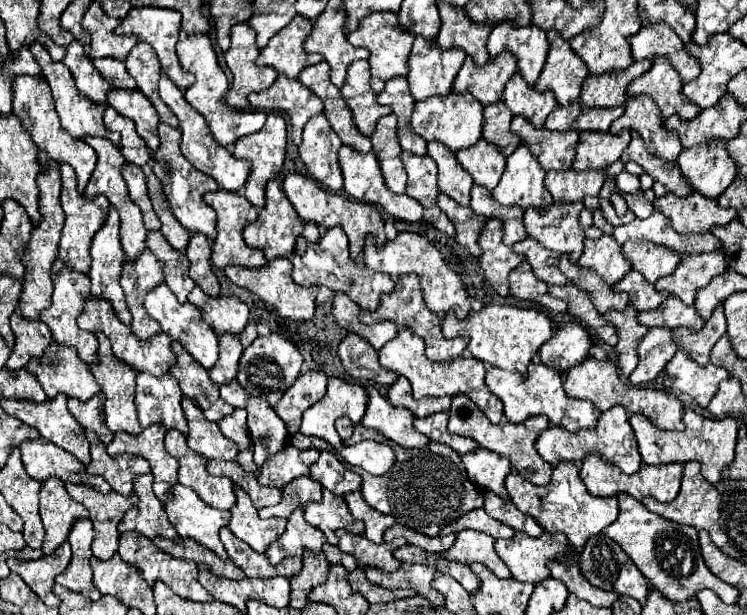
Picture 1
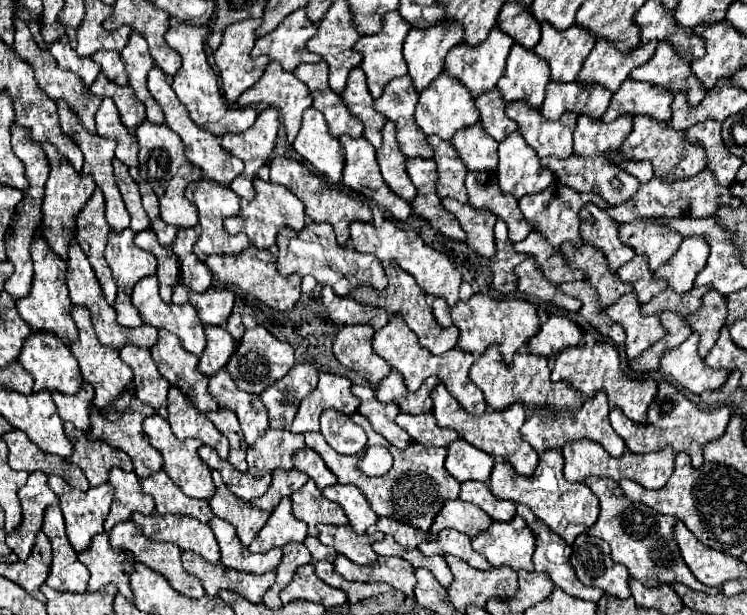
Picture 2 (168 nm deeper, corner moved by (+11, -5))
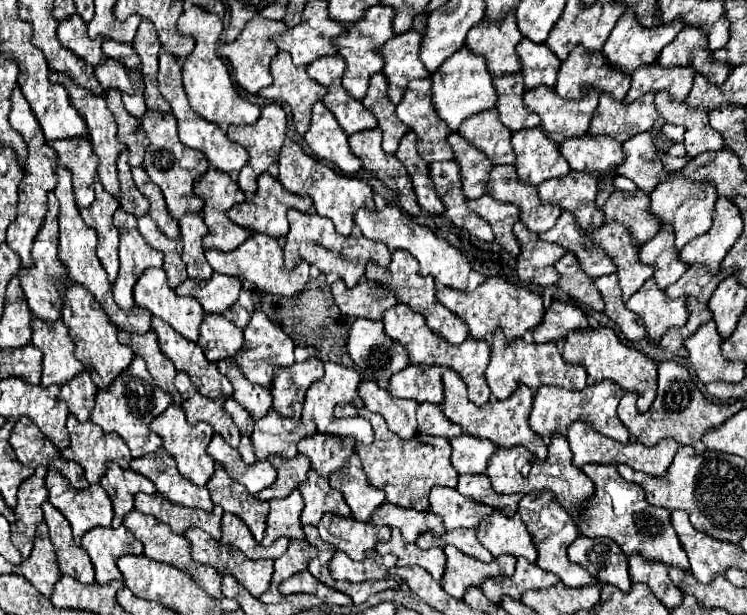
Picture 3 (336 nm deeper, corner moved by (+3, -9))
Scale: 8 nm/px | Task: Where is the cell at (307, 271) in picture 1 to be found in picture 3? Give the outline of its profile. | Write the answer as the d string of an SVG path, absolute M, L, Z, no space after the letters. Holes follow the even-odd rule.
M288 209L288 221L290 221L290 231L284 243L284 259L288 269L298 259L306 259L310 265L318 265L322 273L336 273L340 279L344 279L344 283L348 283L346 287L354 287L362 279L364 269L370 261L376 261L380 265L390 263L390 251L388 247L384 247L384 243L364 239L362 235L342 237L334 231L332 221L320 217L318 213L312 213L312 211L302 213L296 209Z

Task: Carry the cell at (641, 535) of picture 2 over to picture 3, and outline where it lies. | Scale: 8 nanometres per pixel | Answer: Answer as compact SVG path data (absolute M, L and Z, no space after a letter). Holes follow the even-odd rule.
M588 463L586 475L594 481L594 495L584 503L584 507L572 515L580 533L586 537L610 537L614 539L626 555L640 553L646 559L658 559L666 565L676 565L680 569L690 569L688 557L678 543L678 537L670 525L670 511L654 507L646 501L644 489L638 483L628 483L620 477L616 467Z

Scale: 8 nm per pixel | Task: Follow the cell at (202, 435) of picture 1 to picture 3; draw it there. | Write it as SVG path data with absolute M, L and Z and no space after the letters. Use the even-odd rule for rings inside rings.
M178 371L176 379L174 379L176 389L182 393L182 407L186 411L188 423L198 423L198 421L206 421L214 427L216 433L220 433L224 437L226 443L230 443L232 447L238 447L240 443L240 433L232 421L232 417L224 411L224 401L226 397L220 399L210 399L200 395L194 385L192 379L188 375L184 375L184 371Z

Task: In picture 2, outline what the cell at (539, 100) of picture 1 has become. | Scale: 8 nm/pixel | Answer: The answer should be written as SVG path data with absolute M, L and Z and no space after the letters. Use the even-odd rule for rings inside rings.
M514 45L508 55L506 71L496 87L506 103L524 101L528 107L538 111L548 81L548 63L544 63L536 53Z

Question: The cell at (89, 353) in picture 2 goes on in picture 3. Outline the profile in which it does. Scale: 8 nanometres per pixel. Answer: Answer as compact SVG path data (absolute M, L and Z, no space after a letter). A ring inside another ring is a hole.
M64 279L64 283L60 283L60 287L66 287L62 321L68 325L70 337L76 345L74 355L90 371L96 387L106 389L118 377L118 373L122 373L130 365L130 361L134 359L134 353L128 345L122 345L118 341L118 337L116 337L118 329L114 327L114 323L102 311L100 303L94 299L94 295L84 285L80 285L76 281L70 281L70 279Z

